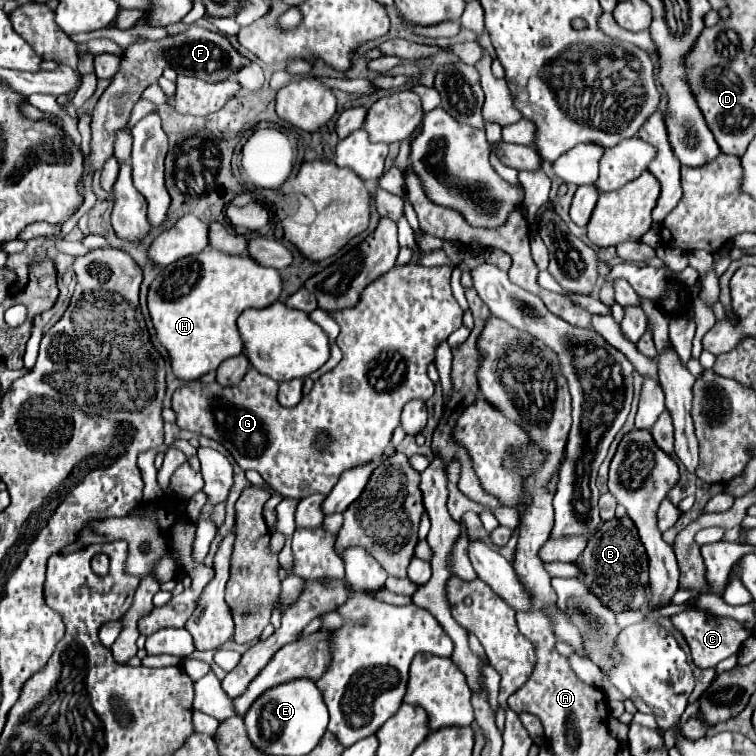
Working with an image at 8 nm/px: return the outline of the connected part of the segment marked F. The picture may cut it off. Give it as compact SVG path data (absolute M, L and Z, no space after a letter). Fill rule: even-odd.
M191 26L191 28L187 28L187 30L179 32L179 34L171 34L171 36L165 36L161 40L139 40L139 42L133 42L129 48L125 48L125 56L121 58L121 70L111 80L111 86L105 90L105 94L101 96L101 100L97 102L95 112L93 112L93 122L91 122L91 132L93 132L93 138L91 138L91 164L93 164L93 168L95 170L103 168L103 164L113 156L113 142L115 142L117 132L127 126L135 102L141 98L143 90L149 84L155 84L157 82L157 78L161 76L161 72L165 68L173 68L173 70L177 70L177 74L183 74L183 76L189 74L189 76L195 76L195 78L201 78L201 80L207 80L207 82L221 82L221 80L235 78L235 72L243 64L249 64L249 60L245 56L241 56L227 42L227 38L223 38L221 34L211 32L207 28L201 28L201 26Z

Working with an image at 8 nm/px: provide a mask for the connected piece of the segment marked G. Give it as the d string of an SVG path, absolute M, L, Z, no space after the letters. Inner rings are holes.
M413 262L407 266L395 266L363 290L355 308L331 312L341 326L341 334L335 344L341 348L343 360L331 372L323 374L295 408L283 408L277 402L277 382L251 368L249 374L233 388L219 388L217 382L187 382L179 386L173 394L177 426L223 444L243 470L257 470L269 488L281 496L307 498L317 492L329 494L345 470L373 462L389 448L391 434L397 428L401 410L409 400L427 401L433 395L435 384L427 374L427 366L435 358L437 344L463 322L463 310L453 298L449 278L451 268L447 266L425 268ZM319 436L327 438L323 450L317 448Z

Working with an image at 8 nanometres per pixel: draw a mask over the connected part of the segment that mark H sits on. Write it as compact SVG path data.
M207 248L169 264L153 280L147 296L157 340L167 348L177 378L197 380L219 364L243 352L237 318L247 308L265 308L279 300L283 280L279 270L257 264L249 254L231 256Z

